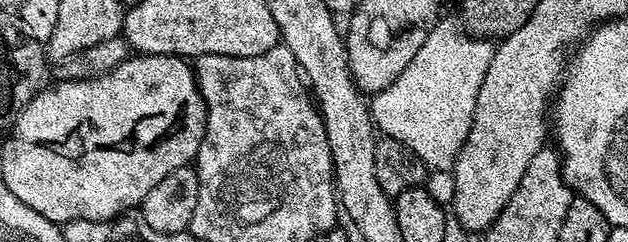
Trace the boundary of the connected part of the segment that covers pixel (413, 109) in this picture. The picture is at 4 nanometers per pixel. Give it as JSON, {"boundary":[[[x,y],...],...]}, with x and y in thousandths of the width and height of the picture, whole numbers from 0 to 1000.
{"boundary":[[[699,83],[697,99],[675,161],[675,194],[656,227],[656,260],[637,293],[637,310],[611,376],[594,388],[588,421],[589,475],[596,492],[596,529],[610,566],[623,566],[643,607],[650,607],[675,669],[680,702],[697,715],[721,702],[723,665],[739,607],[739,574],[745,574],[745,541],[752,525],[752,459],[758,459],[758,393],[764,380],[764,343],[771,343],[771,306],[777,293],[777,260],[783,260],[790,186],[785,165],[745,145],[728,83]]]}

